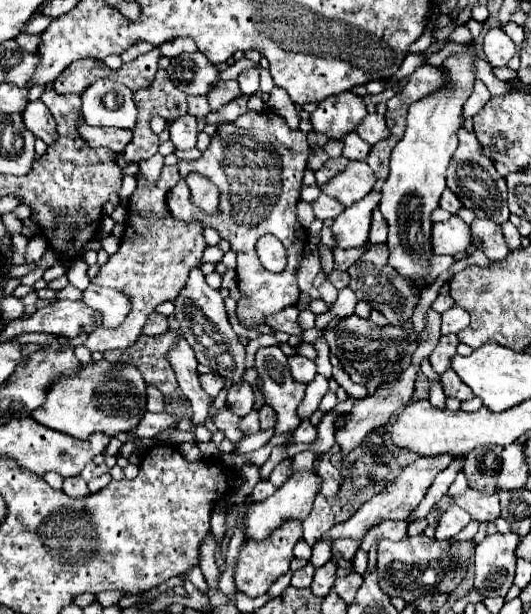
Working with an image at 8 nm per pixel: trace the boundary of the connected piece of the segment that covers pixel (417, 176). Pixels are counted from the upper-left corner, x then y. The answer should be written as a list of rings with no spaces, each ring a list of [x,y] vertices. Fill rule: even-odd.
[[[474,49],[450,55],[442,63],[442,67],[452,79],[450,85],[442,93],[436,93],[434,97],[426,97],[410,105],[404,137],[392,149],[390,175],[382,187],[382,199],[378,209],[384,221],[388,223],[388,239],[386,239],[386,245],[390,249],[388,263],[398,271],[398,275],[410,279],[412,287],[418,293],[430,285],[424,279],[424,271],[430,267],[430,259],[434,257],[430,241],[432,235],[430,215],[438,207],[440,195],[446,189],[446,171],[458,147],[456,131],[462,127],[462,105],[470,97],[476,79],[474,57],[476,57]]]

